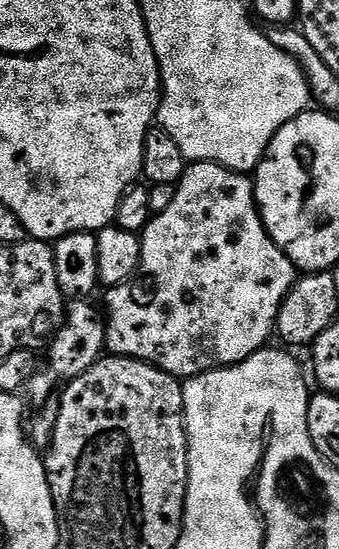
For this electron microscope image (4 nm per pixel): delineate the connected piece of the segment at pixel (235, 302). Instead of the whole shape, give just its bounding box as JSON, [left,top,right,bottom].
[104,163,296,378]

